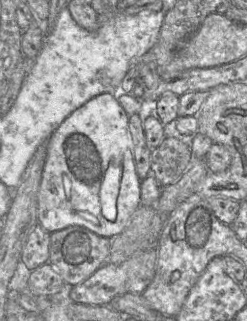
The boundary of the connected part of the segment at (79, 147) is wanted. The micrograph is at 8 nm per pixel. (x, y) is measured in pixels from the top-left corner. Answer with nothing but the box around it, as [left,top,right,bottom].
[37,93,141,238]

